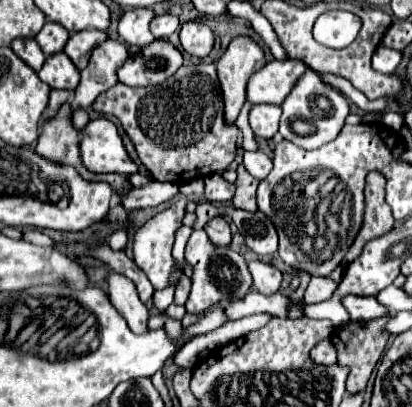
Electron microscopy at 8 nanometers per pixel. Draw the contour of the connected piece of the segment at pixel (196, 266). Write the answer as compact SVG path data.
M194 229L188 239L186 263L192 267L192 293L186 301L186 311L190 315L200 315L224 301L244 299L244 295L254 289L252 275L248 271L248 261L244 259L244 255L230 247L214 245L202 229Z

